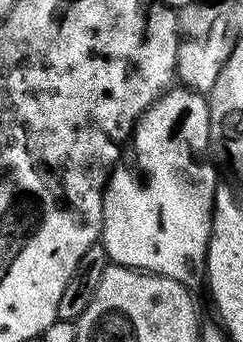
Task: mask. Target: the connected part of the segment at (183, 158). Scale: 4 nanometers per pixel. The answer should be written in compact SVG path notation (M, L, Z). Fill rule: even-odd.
M171 89L150 106L135 126L130 142L133 156L128 152L119 159L102 194L100 244L113 265L159 274L183 284L190 284L197 274L199 277L206 263L218 183L214 166L206 158L210 148L212 118L204 100L205 95L198 91Z

